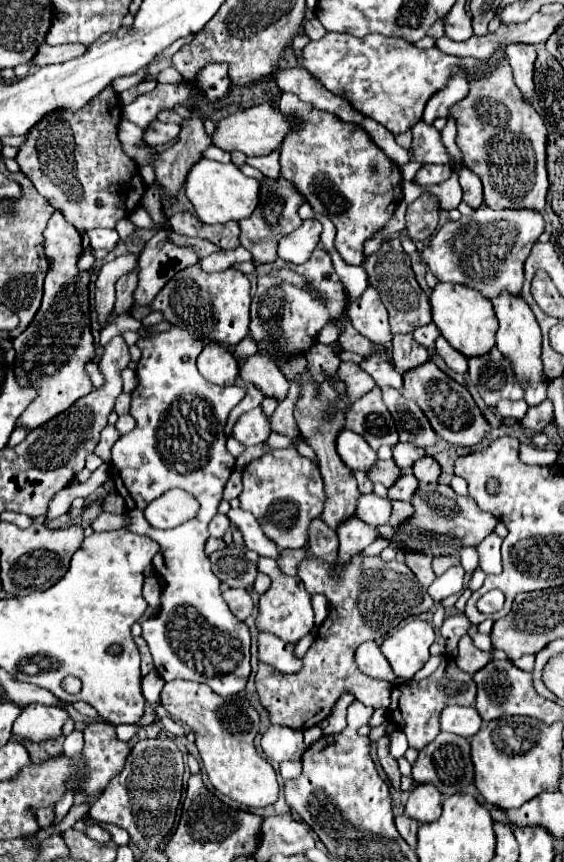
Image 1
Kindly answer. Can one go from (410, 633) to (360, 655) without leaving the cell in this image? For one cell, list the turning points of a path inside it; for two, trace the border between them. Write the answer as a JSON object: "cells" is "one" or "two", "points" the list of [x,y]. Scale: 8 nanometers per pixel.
{"cells":"two","points":[[381,648],[383,656],[385,656],[387,662],[391,665],[391,668],[393,669],[395,676],[398,677]]}

